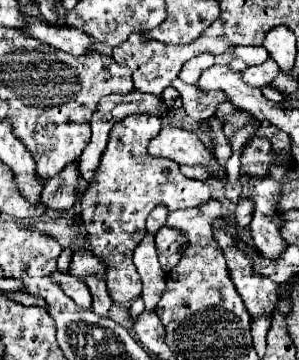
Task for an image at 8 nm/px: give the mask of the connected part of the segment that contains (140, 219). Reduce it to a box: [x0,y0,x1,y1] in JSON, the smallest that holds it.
[82,114,210,302]

